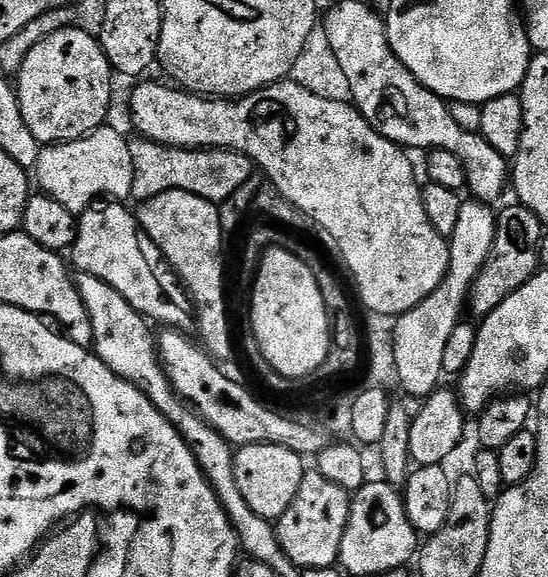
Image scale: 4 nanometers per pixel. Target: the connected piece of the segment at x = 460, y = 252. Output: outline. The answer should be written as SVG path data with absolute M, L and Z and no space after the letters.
M473 198L463 199L456 230L448 237L450 265L446 276L440 286L436 286L436 290L432 290L432 294L428 294L428 298L420 302L420 306L397 317L394 332L396 374L400 388L410 396L428 397L443 383L441 363L448 338L463 319L462 311L467 311L470 287L474 285L478 271L494 248L498 218L495 209L490 208L493 207L489 203Z

